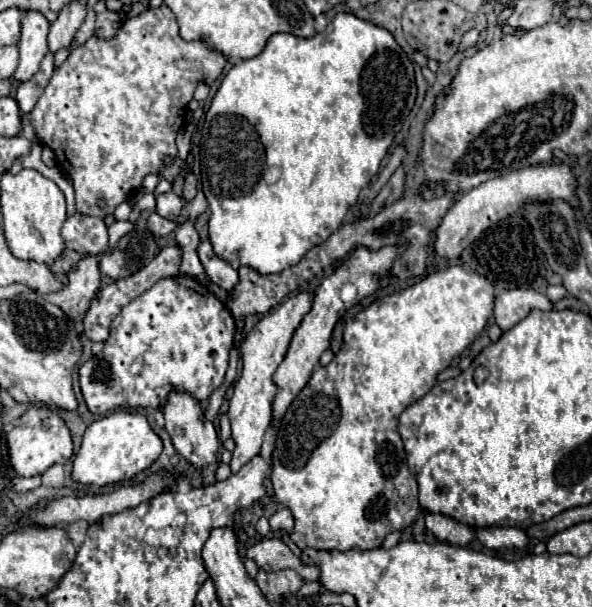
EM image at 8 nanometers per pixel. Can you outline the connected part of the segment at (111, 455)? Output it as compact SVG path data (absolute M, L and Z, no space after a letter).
M117 410L95 420L83 434L83 444L73 462L73 480L81 484L107 486L133 478L147 470L163 452L163 442L151 428L145 414Z

